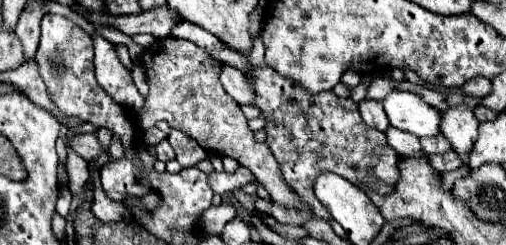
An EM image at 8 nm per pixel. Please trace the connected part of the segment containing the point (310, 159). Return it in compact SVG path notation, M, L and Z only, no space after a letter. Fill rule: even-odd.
M253 67L253 75L249 75L249 79L253 81L255 93L257 93L255 107L259 107L263 117L269 121L265 125L265 129L267 129L267 145L273 151L275 159L279 161L285 181L297 191L299 197L303 197L305 203L311 205L311 209L313 209L313 213L317 217L323 217L327 221L331 219L327 209L313 195L313 183L315 183L317 175L323 173L323 171L337 173L337 175L341 175L341 177L345 177L347 181L353 181L353 183L355 181L365 181L365 183L369 183L381 195L387 195L387 193L393 191L393 189L389 189L385 185L373 185L371 179L369 179L369 165L371 165L371 149L373 149L373 145L387 145L385 133L365 125L365 121L357 113L357 103L365 98L371 83L370 79L362 79L361 83L353 88L350 96L351 99L339 99L333 91L311 95L307 89L301 89L301 85L297 85L295 81L289 81L287 77L281 77L281 73L273 71L271 67Z

